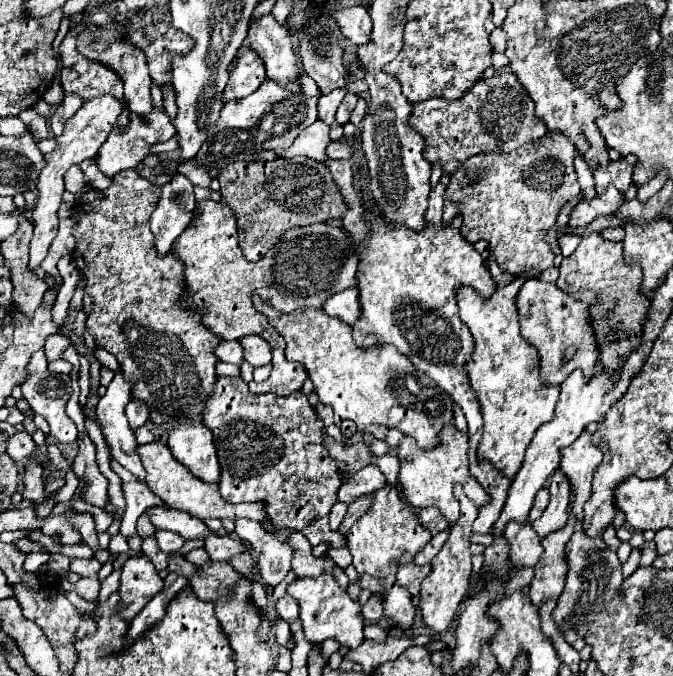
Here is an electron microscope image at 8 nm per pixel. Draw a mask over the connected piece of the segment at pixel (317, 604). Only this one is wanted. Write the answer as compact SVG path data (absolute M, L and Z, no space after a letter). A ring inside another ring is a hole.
M331 575L319 579L295 579L287 587L287 595L297 599L301 607L303 635L309 643L323 643L325 639L335 639L341 647L355 649L363 643L363 619L359 615L361 607L353 601L345 589L339 589L337 581Z

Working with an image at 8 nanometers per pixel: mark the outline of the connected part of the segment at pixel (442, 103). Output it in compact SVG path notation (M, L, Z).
M503 71L501 75L481 77L461 99L427 99L413 105L409 125L425 139L425 159L443 167L445 175L453 175L467 157L479 153L507 153L527 141L535 141L547 133L547 127L535 117L533 101L517 75Z

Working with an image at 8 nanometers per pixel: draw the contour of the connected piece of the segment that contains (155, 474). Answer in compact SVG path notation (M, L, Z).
M149 443L149 445L137 445L137 453L145 465L145 471L147 471L147 485L149 489L161 497L163 501L167 501L167 505L175 505L175 509L183 509L187 513L191 513L193 517L199 517L199 519L255 519L259 521L263 527L265 525L273 525L271 519L267 517L267 511L265 511L265 505L263 503L239 503L239 505L231 505L227 503L221 493L219 493L219 485L217 483L203 483L199 481L191 471L187 471L175 457L173 453L169 451L167 445L163 443Z

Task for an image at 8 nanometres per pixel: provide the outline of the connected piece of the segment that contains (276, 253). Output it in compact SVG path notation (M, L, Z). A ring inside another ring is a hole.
M201 201L197 203L201 211L197 223L191 223L173 243L177 257L185 263L187 287L193 305L205 307L207 313L203 323L224 340L238 340L245 333L261 335L273 351L273 375L269 379L248 383L254 394L275 393L285 396L301 389L307 379L307 371L301 363L291 363L285 359L285 341L269 321L253 309L253 295L259 295L263 303L271 305L281 313L293 313L297 309L323 309L323 303L337 291L357 287L355 271L359 257L349 247L349 235L339 225L313 223L305 227L293 227L285 231L277 245L273 245L261 261L247 261L237 247L237 223L231 207L225 201Z

